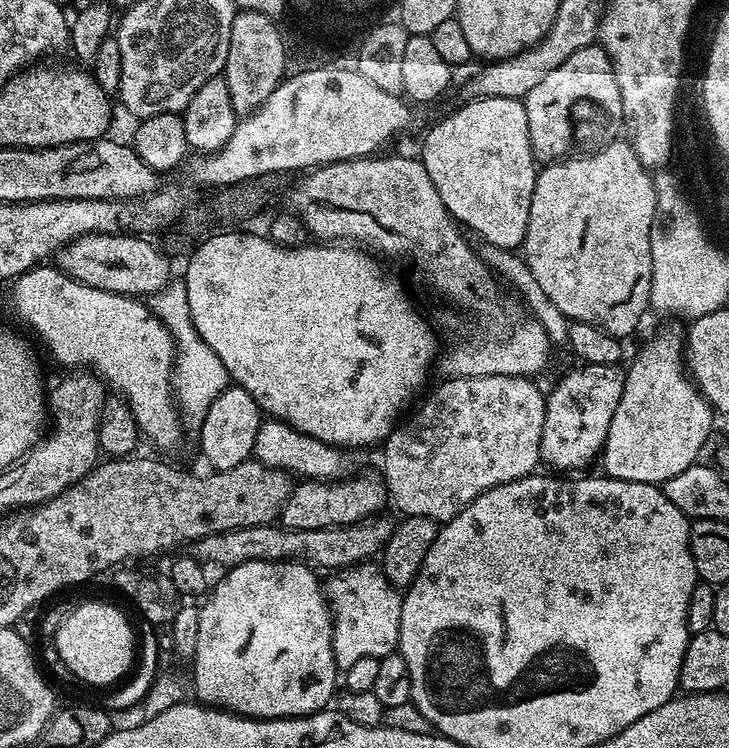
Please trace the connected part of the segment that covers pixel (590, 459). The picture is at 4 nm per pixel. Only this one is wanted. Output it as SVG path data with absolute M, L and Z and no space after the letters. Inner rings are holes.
M581 363L576 367L580 368L566 373L544 401L546 422L542 424L540 459L560 474L576 474L584 470L579 468L597 463L624 389L625 369L620 364L594 366Z

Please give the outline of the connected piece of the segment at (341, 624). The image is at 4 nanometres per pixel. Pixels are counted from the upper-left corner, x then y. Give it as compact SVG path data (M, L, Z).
M376 562L355 564L353 568L339 569L326 580L326 595L332 610L332 649L337 669L354 666L361 658L378 658L393 655L400 646L400 623L402 622L401 589L386 578L383 567Z

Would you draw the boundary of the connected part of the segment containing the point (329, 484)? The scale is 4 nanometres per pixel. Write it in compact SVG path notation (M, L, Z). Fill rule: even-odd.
M364 472L361 476L349 474L339 480L305 480L301 479L295 485L286 502L282 513L282 524L285 528L294 530L322 530L323 528L341 528L347 524L357 524L363 520L370 520L373 516L383 513L384 500L389 499L388 488L384 485L383 475Z

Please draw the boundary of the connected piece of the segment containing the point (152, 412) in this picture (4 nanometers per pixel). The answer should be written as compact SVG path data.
M37 266L11 281L12 308L28 328L36 331L35 339L48 347L48 352L60 364L90 366L91 371L112 384L128 401L137 426L145 441L153 440L160 448L176 448L183 438L182 417L172 387L172 365L176 362L176 343L170 330L160 321L143 299L123 296L94 286L86 286L55 266Z

